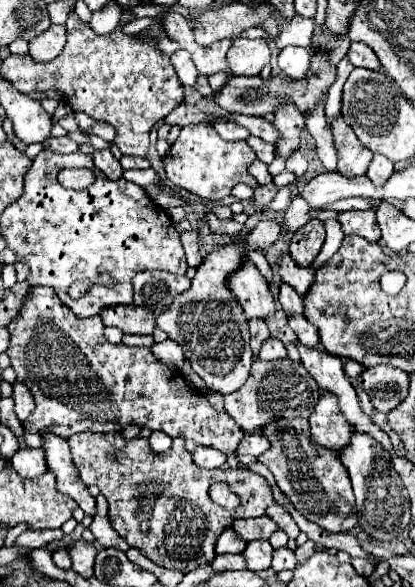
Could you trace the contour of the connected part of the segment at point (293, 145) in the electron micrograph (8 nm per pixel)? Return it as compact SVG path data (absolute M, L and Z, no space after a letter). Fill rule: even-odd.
M282 97L282 103L280 103L280 107L276 109L274 115L276 115L274 125L276 125L276 129L280 129L280 135L284 137L284 141L280 141L280 145L276 145L276 155L288 157L300 145L300 133L302 133L302 127L304 127L304 115L286 97Z

